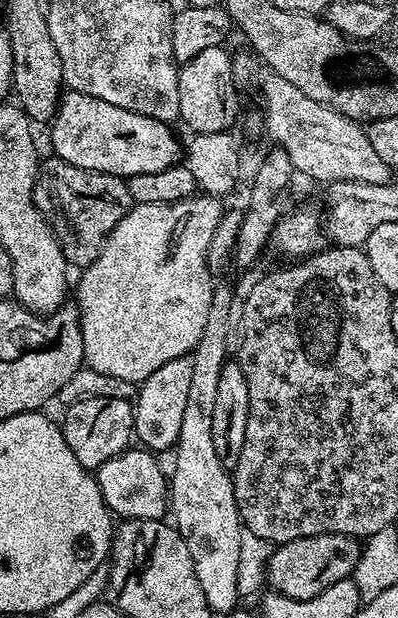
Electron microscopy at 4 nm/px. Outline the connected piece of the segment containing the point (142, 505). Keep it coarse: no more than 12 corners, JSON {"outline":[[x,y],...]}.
{"outline":[[130,447],[95,471],[110,514],[159,521],[166,470]]}

